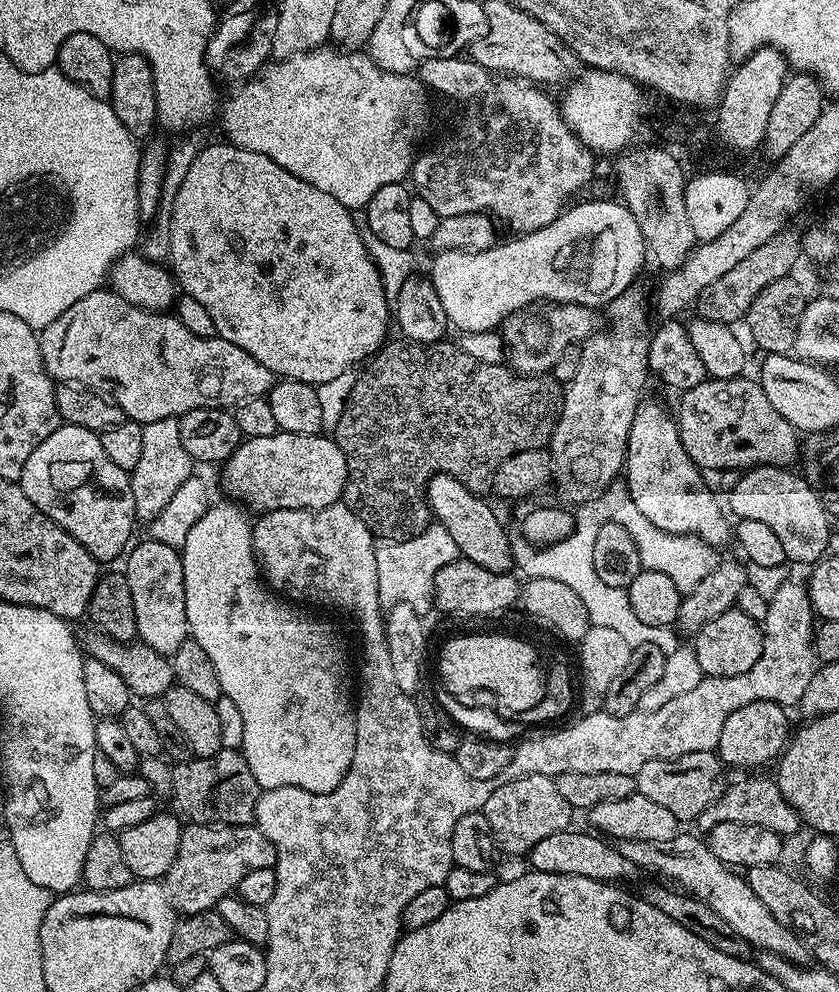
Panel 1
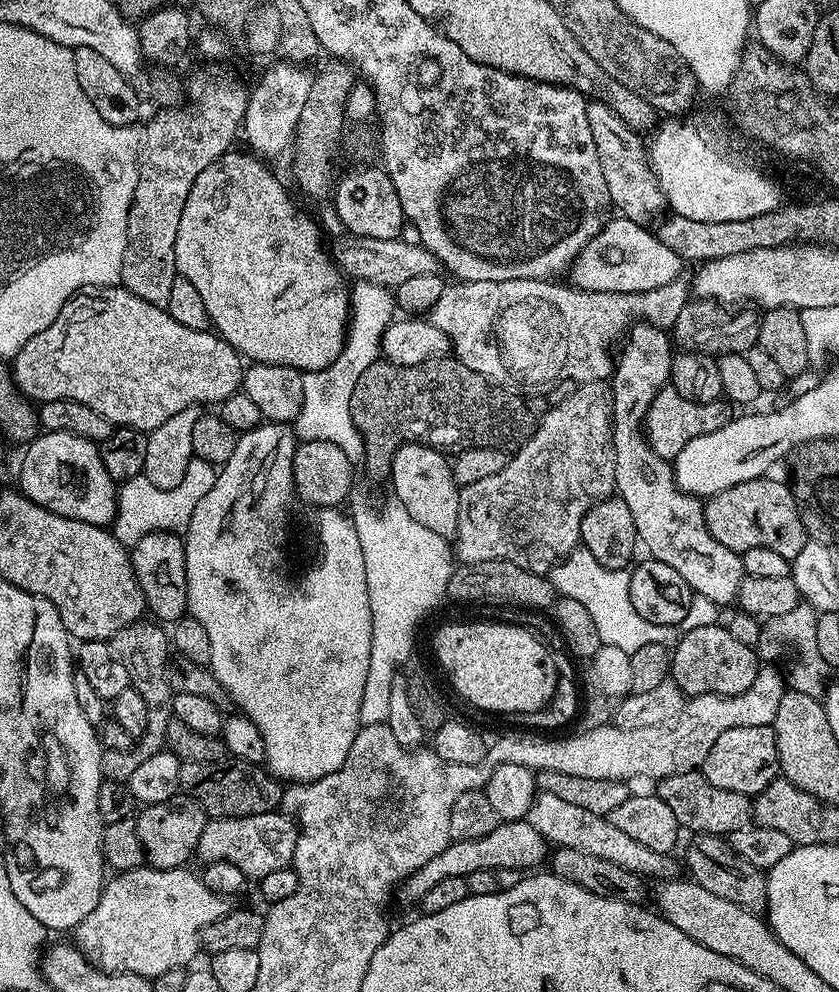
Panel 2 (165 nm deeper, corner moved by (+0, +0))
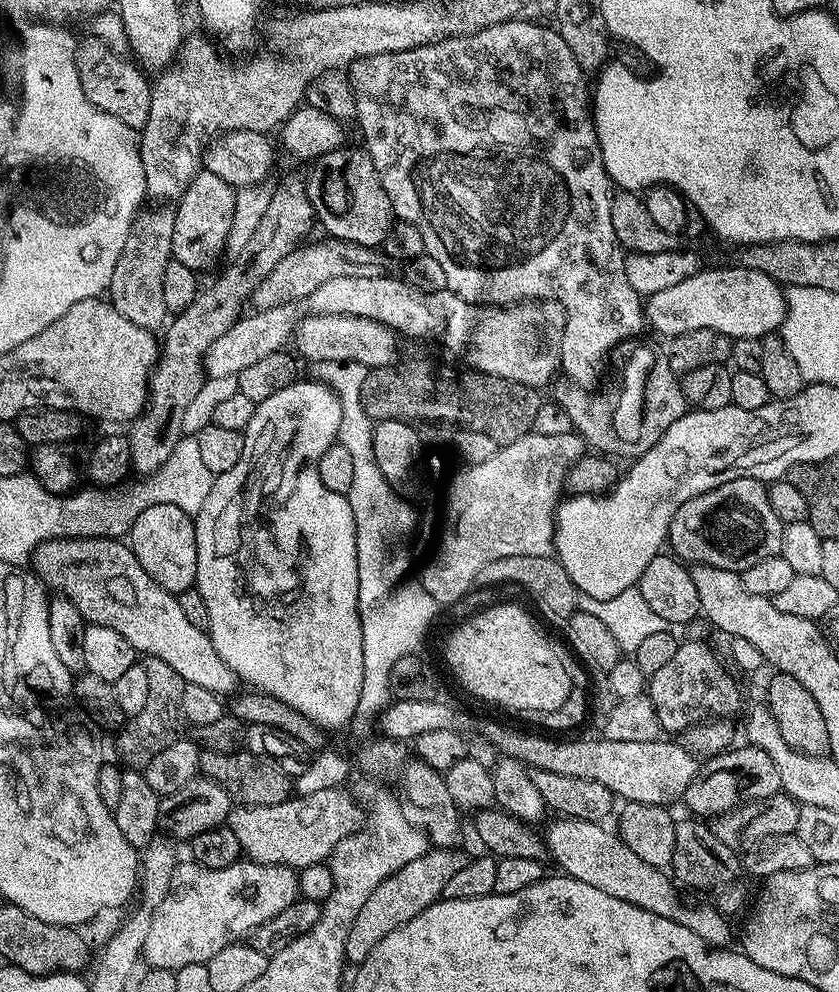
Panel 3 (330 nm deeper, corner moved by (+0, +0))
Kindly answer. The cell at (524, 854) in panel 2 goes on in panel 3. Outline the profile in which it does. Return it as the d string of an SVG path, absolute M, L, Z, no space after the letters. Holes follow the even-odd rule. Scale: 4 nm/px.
M432 846L421 856L414 858L414 862L406 862L402 870L390 874L390 878L386 878L386 882L381 882L375 888L374 894L366 898L362 910L358 910L358 918L354 918L354 926L350 926L350 934L346 934L345 961L349 965L359 966L366 958L366 954L370 954L370 950L374 950L374 946L378 946L378 942L382 942L382 938L390 934L390 930L398 930L402 922L410 922L410 918L418 918L422 910L426 910L441 899L450 878L454 878L454 874L458 874L458 870L462 870L462 866L466 866L468 861L469 857L463 856L456 848Z

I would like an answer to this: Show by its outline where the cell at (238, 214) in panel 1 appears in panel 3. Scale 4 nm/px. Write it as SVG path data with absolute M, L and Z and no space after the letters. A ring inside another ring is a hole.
M202 170L190 182L190 186L180 196L174 211L174 238L172 239L172 258L203 270L207 264L216 260L216 255L225 251L224 243L230 230L231 214L235 206L236 193L232 185L218 178L218 174Z

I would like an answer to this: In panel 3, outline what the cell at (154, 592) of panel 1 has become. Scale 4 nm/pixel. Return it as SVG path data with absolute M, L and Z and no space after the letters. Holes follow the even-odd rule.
M150 506L138 518L134 529L134 551L142 570L162 586L162 590L177 594L190 590L198 574L198 546L196 545L196 521L178 510L178 506Z

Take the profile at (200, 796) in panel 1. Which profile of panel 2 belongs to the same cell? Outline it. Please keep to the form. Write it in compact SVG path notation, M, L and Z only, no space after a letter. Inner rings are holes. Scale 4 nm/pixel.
M225 758L217 764L181 763L180 787L202 806L209 818L218 820L277 811L285 790L285 785L267 767L235 758Z

